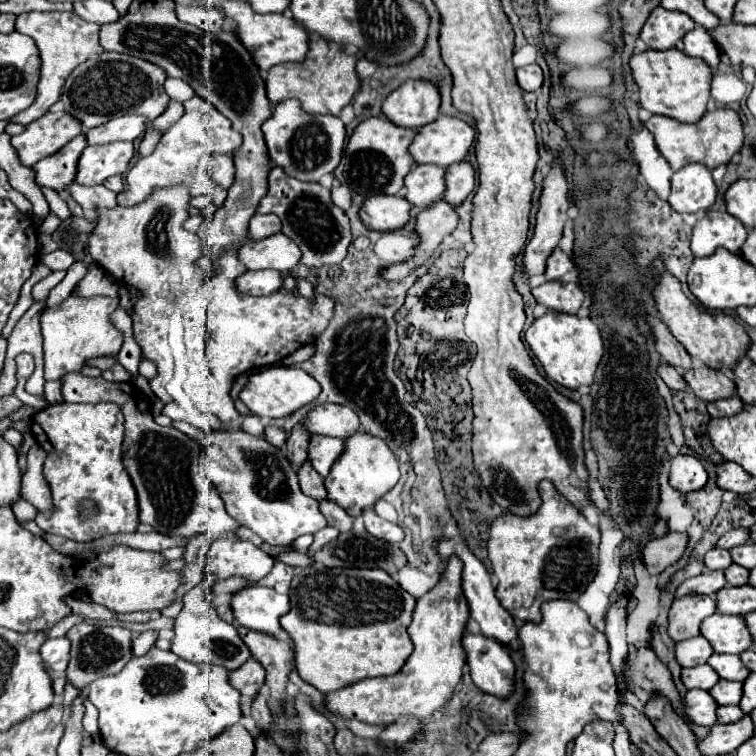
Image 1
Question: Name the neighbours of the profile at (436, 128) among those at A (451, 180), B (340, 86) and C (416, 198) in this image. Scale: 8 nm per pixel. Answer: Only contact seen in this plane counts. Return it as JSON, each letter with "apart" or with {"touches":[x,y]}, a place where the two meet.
{"A":{"touches":[455,163]},"B":"apart","C":{"touches":[430,164]}}

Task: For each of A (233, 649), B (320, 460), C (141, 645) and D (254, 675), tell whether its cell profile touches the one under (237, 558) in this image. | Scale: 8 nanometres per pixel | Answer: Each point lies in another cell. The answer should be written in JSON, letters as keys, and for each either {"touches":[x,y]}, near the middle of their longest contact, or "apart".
{"A":{"touches":[213,576]},"B":"apart","C":"apart","D":"apart"}

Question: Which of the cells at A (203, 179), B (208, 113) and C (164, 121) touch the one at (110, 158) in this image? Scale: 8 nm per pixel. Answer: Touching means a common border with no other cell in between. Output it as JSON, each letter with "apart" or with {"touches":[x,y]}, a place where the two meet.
{"A":"apart","B":{"touches":[130,166]},"C":"apart"}

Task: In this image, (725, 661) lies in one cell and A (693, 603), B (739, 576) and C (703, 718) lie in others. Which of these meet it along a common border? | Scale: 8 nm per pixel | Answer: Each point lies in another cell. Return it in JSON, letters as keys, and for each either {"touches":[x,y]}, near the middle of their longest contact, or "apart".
{"A":"apart","B":"apart","C":"apart"}

